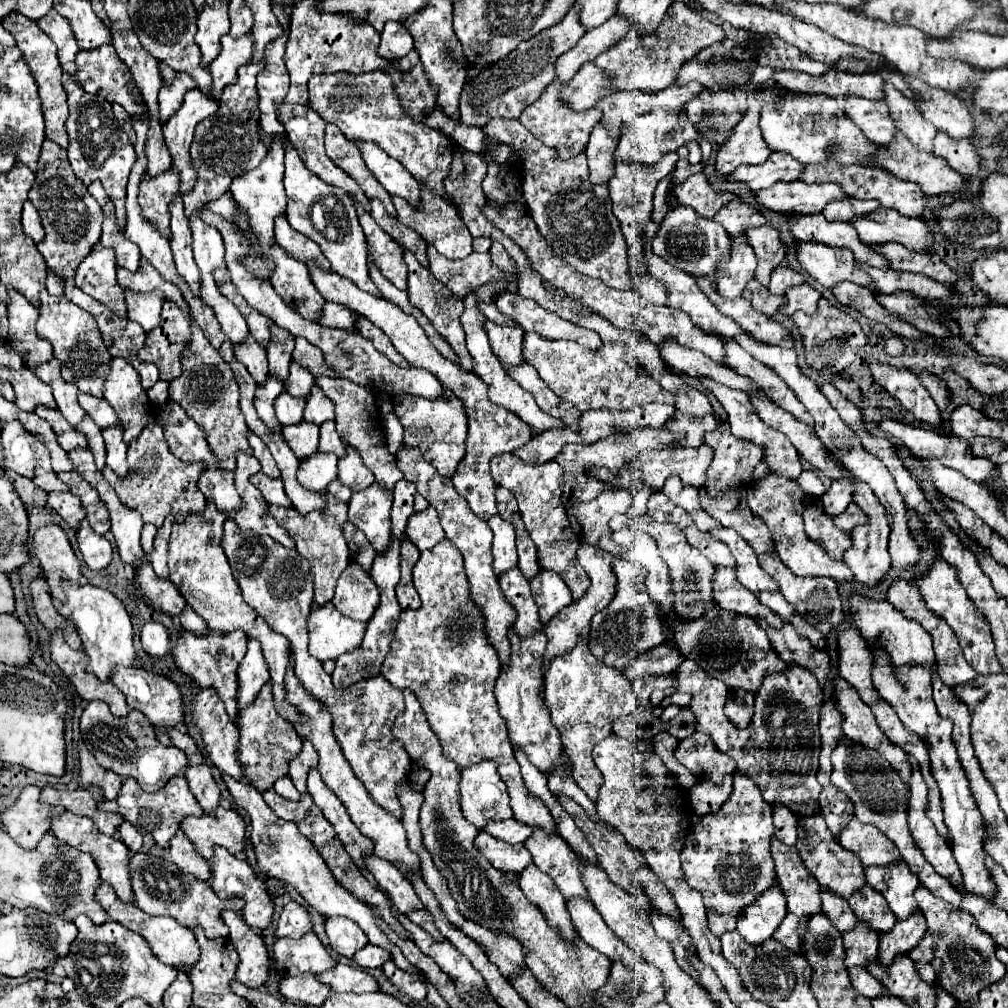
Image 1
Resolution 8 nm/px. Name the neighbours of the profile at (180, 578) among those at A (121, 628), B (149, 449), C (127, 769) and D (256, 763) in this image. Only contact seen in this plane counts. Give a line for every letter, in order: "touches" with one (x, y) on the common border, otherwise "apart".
A: apart
B: touches (191, 514)
C: apart
D: touches (275, 708)

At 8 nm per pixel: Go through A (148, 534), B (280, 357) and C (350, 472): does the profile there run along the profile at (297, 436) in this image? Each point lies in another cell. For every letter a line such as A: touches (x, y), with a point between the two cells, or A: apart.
A: apart
B: apart
C: apart

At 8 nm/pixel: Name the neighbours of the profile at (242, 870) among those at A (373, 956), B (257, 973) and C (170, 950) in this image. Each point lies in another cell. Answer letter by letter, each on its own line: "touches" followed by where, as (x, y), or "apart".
A: apart
B: touches (247, 923)
C: apart

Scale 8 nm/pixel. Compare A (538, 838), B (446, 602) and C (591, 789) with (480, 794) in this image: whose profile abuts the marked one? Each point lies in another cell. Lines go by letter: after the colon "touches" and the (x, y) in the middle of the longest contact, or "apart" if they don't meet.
A: apart
B: touches (500, 776)
C: apart

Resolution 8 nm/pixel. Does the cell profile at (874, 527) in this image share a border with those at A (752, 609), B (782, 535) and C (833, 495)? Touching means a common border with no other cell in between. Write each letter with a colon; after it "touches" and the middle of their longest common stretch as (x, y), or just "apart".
A: apart
B: touches (848, 567)
C: touches (854, 490)

